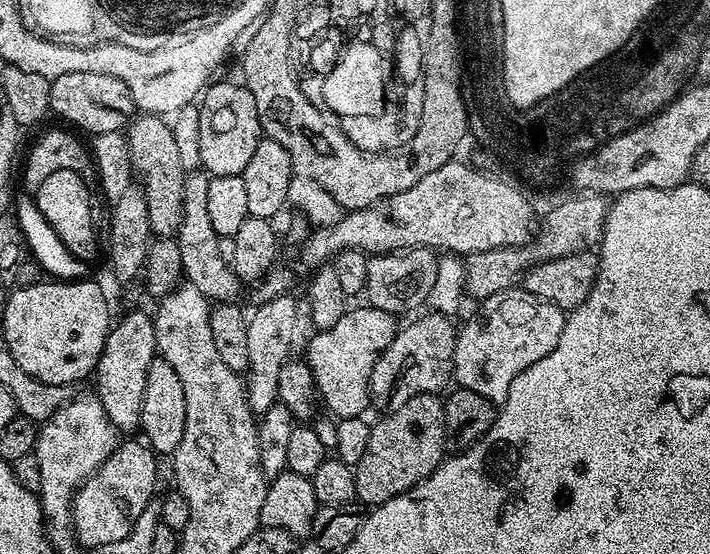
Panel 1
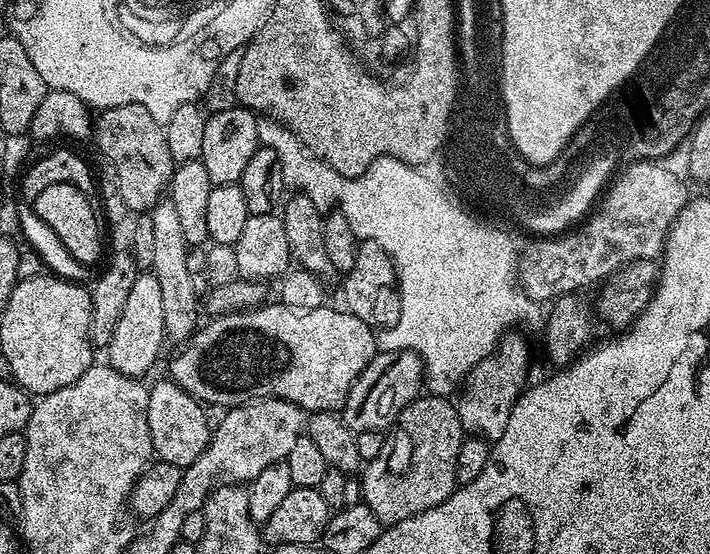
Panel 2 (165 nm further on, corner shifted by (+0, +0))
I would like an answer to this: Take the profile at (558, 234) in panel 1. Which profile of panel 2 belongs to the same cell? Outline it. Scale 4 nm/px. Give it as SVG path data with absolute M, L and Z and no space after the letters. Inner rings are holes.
M660 162L628 164L607 185L606 191L599 197L598 207L583 223L563 234L539 241L541 244L532 252L532 261L529 264L527 261L522 268L522 287L532 300L552 302L557 296L579 293L579 288L588 288L596 283L599 285L607 281L619 268L633 264L635 260L656 260L663 253L664 244L668 241L668 231L672 229L678 214L688 203L690 193L687 186L670 169L663 168L662 165Z

